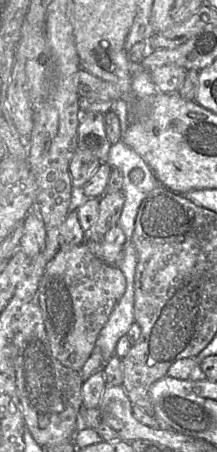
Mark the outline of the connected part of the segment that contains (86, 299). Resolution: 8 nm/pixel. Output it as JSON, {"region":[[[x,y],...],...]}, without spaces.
{"region":[[[84,243],[60,248],[47,265],[39,282],[37,300],[43,312],[43,320],[54,356],[65,366],[81,371],[96,346],[99,332],[112,310],[123,296],[126,278],[117,266],[111,266],[96,257]]]}

